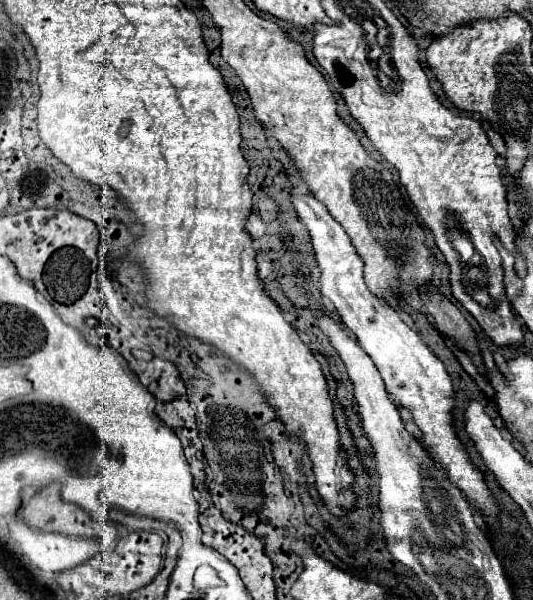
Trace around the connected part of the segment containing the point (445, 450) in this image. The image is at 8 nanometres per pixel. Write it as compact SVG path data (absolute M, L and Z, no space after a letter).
M288 155L288 163L290 165L286 169L286 175L288 175L290 187L292 187L290 189L292 203L310 233L310 241L314 247L314 259L320 267L320 293L334 305L342 323L358 337L360 347L372 357L374 365L378 367L378 371L386 383L388 393L400 405L408 407L412 411L412 419L418 425L418 429L422 431L424 447L432 453L432 459L436 461L436 465L440 465L452 477L452 483L466 493L466 497L474 503L476 509L480 509L480 513L484 515L484 521L488 525L494 525L496 523L494 517L498 513L496 501L492 499L482 473L478 469L474 469L474 465L470 463L470 459L452 427L454 387L446 373L444 363L440 361L440 357L436 357L430 351L430 347L422 341L422 337L402 319L402 315L394 307L390 307L386 301L382 301L368 289L368 285L362 277L364 265L362 265L354 245L350 243L348 233L328 213L324 203L312 195L296 161L292 161L290 155Z

